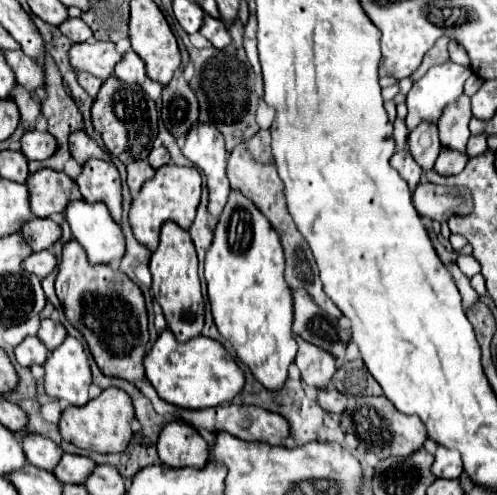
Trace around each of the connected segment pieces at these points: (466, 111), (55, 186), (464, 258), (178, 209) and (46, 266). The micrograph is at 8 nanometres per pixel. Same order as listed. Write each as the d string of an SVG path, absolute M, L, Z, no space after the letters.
M466 95L458 97L448 109L442 111L438 119L438 129L440 129L440 141L444 147L466 151L466 143L470 137L470 131L468 131L470 117L472 117L470 99Z
M40 169L26 181L30 191L30 207L36 217L62 213L70 201L82 199L74 179L54 169Z
M460 255L456 263L466 277L474 277L476 273L480 273L480 265L476 263L476 259L472 255Z
M174 163L158 167L156 175L142 185L138 197L132 201L130 207L130 223L136 239L142 245L146 245L150 251L154 251L158 247L158 235L164 221L174 221L180 227L188 229L196 215L196 207L200 203L200 187L202 187L202 177L196 167L180 167Z
M38 251L38 253L32 253L26 261L24 261L24 269L38 275L40 279L44 279L46 275L50 275L54 271L54 267L58 265L54 253L50 251Z

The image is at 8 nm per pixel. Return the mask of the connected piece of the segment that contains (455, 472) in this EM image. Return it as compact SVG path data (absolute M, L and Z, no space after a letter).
M444 445L436 447L436 461L432 465L432 473L436 477L444 477L444 479L456 479L462 473L462 459L460 453L456 449L448 449Z

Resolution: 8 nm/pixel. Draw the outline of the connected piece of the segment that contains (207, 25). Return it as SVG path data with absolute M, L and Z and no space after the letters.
M210 15L204 17L204 25L202 25L200 33L202 33L214 47L218 47L218 49L224 49L224 47L230 45L230 41L232 41L226 25L224 25L220 19L214 19L214 17L210 17Z

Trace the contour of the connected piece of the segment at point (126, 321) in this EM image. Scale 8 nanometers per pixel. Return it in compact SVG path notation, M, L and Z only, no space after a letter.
M68 241L62 251L62 263L58 265L56 295L62 303L66 319L84 335L94 361L108 377L120 377L130 383L144 379L142 359L146 355L146 343L150 341L146 305L140 287L118 269L108 265L86 263L86 253L76 243Z

